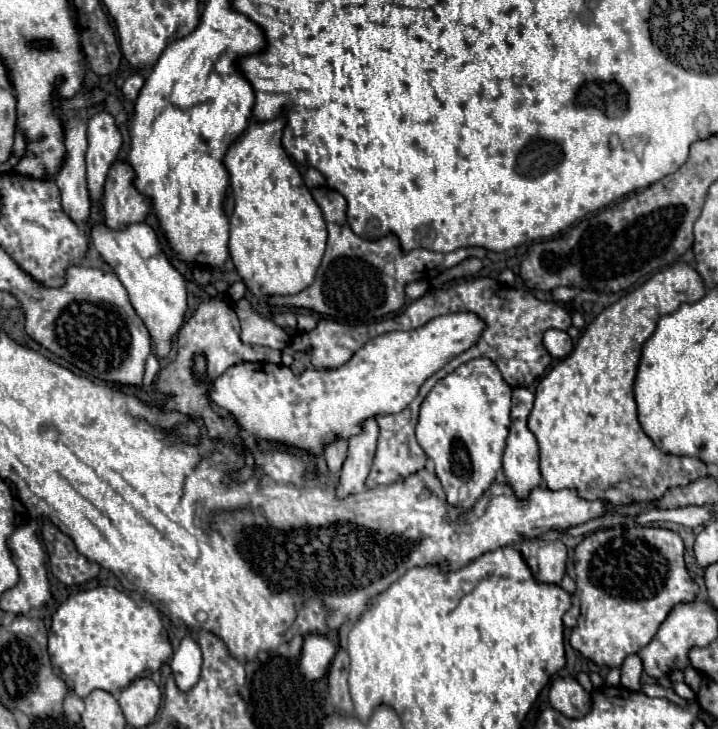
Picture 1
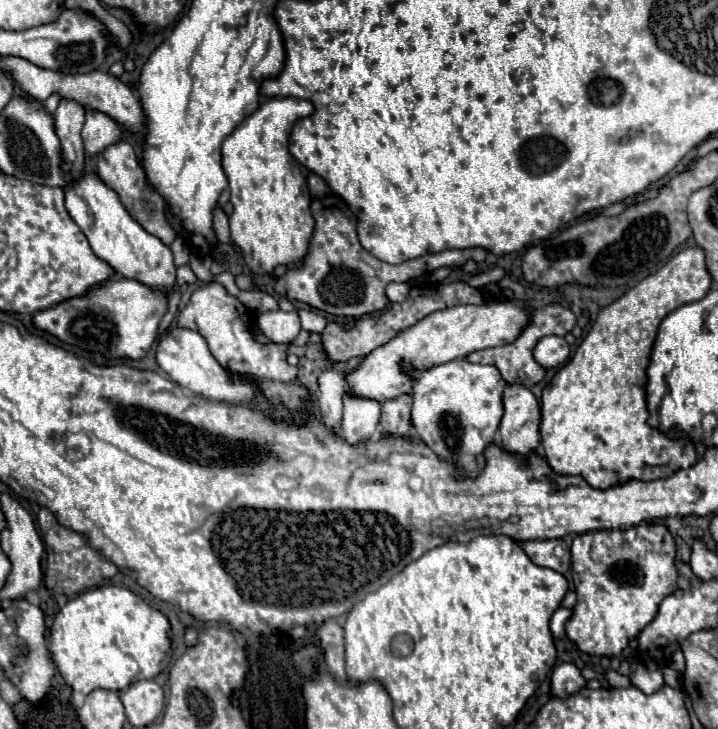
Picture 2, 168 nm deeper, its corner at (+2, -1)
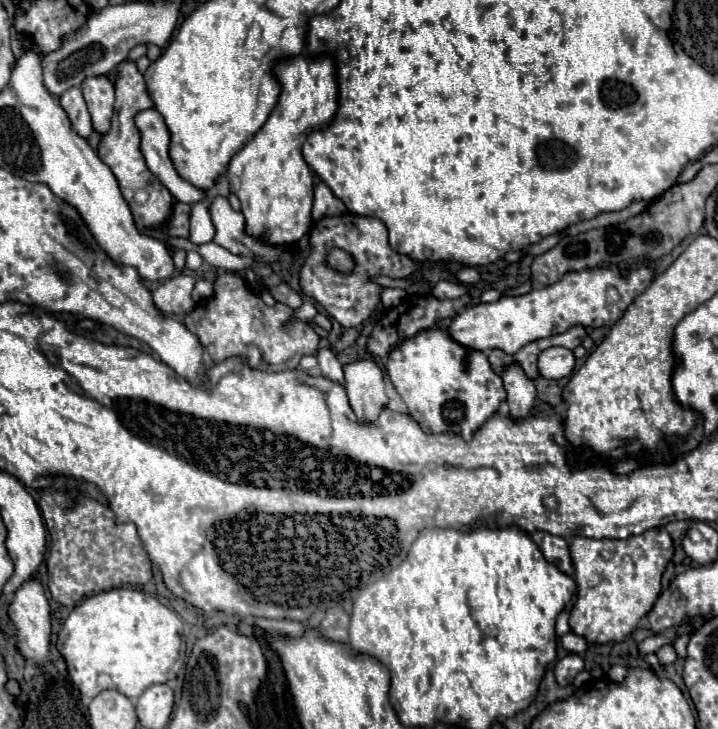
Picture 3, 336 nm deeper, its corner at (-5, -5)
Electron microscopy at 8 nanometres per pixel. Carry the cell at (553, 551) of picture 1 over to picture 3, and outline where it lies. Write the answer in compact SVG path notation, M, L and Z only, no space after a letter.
M535 532L535 534L531 534L531 538L537 542L539 550L543 552L543 556L545 556L545 560L547 560L549 564L555 564L561 572L573 576L575 568L573 568L573 564L571 564L569 546L567 546L567 542L565 542L563 538L553 536L553 534L549 534L549 532Z

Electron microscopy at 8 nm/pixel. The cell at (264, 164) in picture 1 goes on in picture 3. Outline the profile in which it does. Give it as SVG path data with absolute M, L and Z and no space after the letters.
M295 56L283 60L275 66L275 76L281 82L281 96L271 116L263 128L233 156L225 172L231 192L241 200L241 212L245 216L247 234L267 240L267 244L297 244L311 228L311 208L313 208L313 174L301 156L301 146L305 138L317 126L329 126L337 110L337 84L335 84L335 66L329 56Z

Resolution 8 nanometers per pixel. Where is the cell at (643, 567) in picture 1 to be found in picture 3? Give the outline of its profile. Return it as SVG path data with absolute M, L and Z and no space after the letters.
M653 528L627 540L577 536L569 550L577 580L577 602L569 618L571 630L591 644L625 642L661 594L661 576L675 552L669 532Z

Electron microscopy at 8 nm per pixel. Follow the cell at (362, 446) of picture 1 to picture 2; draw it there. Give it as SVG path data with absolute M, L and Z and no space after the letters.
M350 392L344 394L344 418L342 418L342 436L344 436L344 440L348 440L350 444L360 444L360 440L372 438L376 428L378 428L378 422L380 422L380 402L378 400L354 396Z

